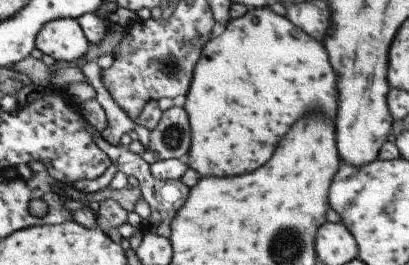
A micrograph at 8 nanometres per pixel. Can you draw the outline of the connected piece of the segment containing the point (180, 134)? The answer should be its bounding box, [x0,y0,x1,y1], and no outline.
[148,106,190,160]

